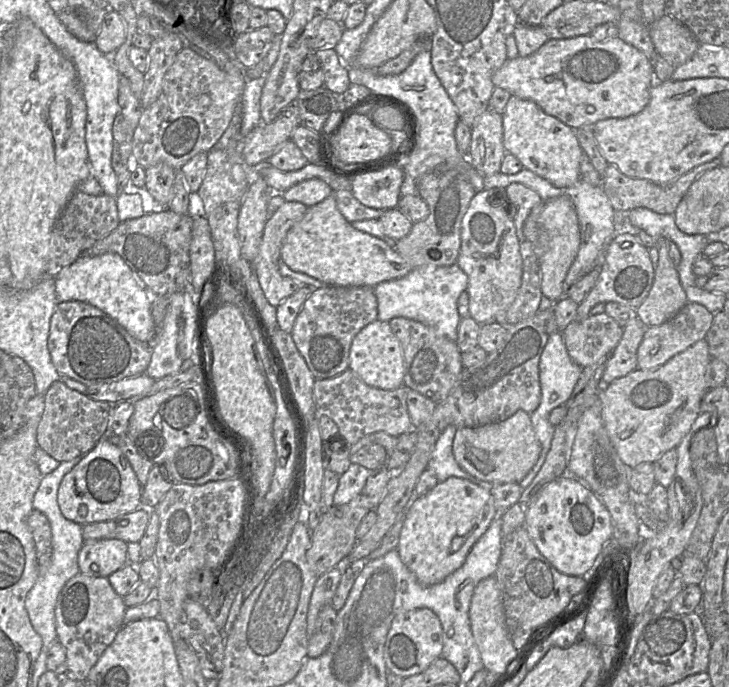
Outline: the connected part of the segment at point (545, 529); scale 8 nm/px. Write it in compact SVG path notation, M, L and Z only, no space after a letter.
M570 474L554 479L543 488L528 508L524 526L539 552L557 571L569 576L582 577L593 566L603 544L612 537L612 520L607 507L588 486Z

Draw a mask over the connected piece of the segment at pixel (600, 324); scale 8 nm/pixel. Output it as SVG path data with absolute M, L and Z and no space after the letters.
M604 312L589 315L582 321L574 320L563 331L558 332L562 332L564 344L572 361L585 368L608 358L622 338L623 327Z

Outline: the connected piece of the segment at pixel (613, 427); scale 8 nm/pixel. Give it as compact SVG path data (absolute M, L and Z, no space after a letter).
M702 339L672 357L658 369L636 369L609 385L604 385L602 391L599 391L601 417L607 434L623 463L631 468L644 462L653 463L667 451L678 446L700 414L701 400L708 391L705 372L711 359L708 343Z

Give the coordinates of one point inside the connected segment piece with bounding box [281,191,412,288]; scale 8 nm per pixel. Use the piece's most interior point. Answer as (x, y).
(323, 244)

